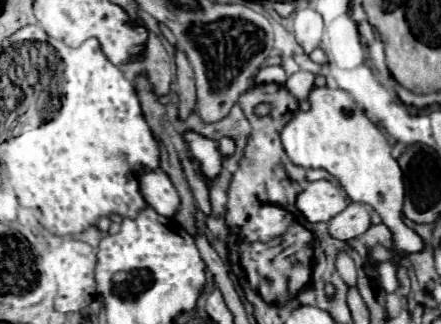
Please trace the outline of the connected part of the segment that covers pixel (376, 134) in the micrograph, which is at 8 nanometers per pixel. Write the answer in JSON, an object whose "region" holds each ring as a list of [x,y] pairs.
{"region":[[[317,87],[309,95],[311,109],[299,111],[281,131],[283,147],[289,155],[289,159],[305,169],[321,167],[333,175],[339,185],[345,189],[347,197],[357,203],[365,203],[373,207],[383,223],[389,227],[393,235],[393,257],[385,263],[377,265],[379,279],[391,289],[399,289],[397,281],[397,269],[399,261],[405,259],[411,253],[423,251],[423,239],[403,223],[401,209],[403,209],[405,197],[405,183],[403,183],[403,171],[399,163],[391,157],[391,145],[387,143],[387,137],[383,129],[373,123],[361,109],[357,109],[351,95],[343,89],[329,89],[329,87]]]}

